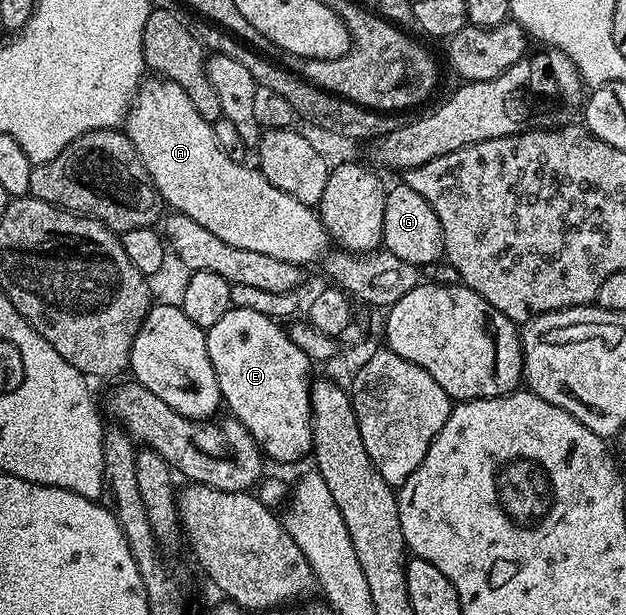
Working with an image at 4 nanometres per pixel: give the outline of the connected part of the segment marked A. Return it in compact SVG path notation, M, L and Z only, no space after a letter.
M165 78L143 79L136 102L131 104L130 115L124 121L124 131L138 151L140 162L144 170L148 170L163 201L173 211L192 218L192 222L200 222L204 230L212 230L216 238L224 238L228 246L256 250L260 254L280 258L280 262L303 266L314 264L318 259L319 263L327 255L332 239L317 211L311 205L284 194L284 190L276 190L276 186L272 186L272 182L268 182L268 178L264 178L257 167L245 168L245 163L228 158L228 154L224 154L216 142L213 123L205 120L200 110L192 106L192 98L188 98L188 94L184 94L176 82Z

